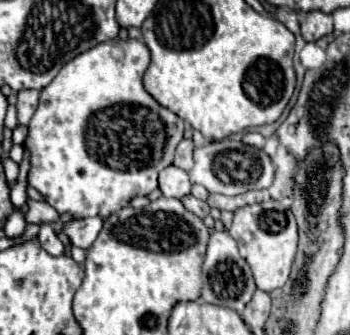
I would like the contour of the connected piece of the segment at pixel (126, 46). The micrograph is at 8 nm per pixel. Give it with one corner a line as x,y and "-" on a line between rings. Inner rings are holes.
109,40
109,42
101,42
99,46
79,54
77,58
73,58
71,62
67,62
67,66
63,66
63,70
59,70
59,74
53,78
53,82
49,86
45,86
41,90
39,96
39,106
29,122
29,136
25,140
25,148
29,150
29,184
39,190
45,198
45,202
49,202
59,214
71,214
75,218
87,218
87,216
99,216
99,218
107,218
111,214
115,214
117,210
125,208
131,204
133,198
137,196
149,196
155,188
157,188
157,174
159,174
159,162
163,158
163,148
167,142
167,126
161,118
161,110
163,106
157,104
157,100
143,88
143,74
149,66
149,50
143,42
139,40

